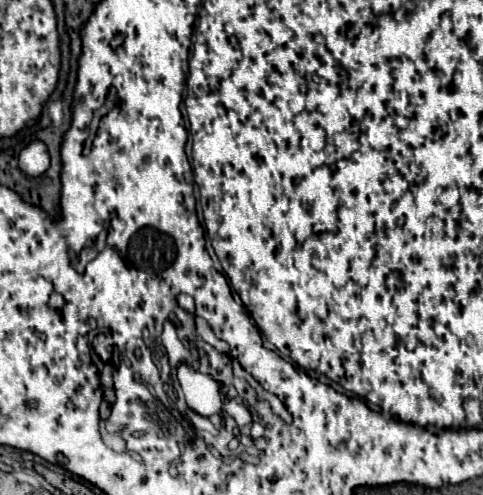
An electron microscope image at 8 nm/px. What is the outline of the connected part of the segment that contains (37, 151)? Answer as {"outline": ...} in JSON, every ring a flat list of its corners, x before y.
{"outline":[[32,140,28,146,20,150,18,162,20,162,20,170,26,172,28,176,40,176,50,164,46,144,42,140]]}

